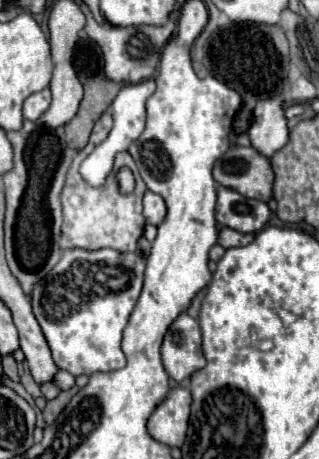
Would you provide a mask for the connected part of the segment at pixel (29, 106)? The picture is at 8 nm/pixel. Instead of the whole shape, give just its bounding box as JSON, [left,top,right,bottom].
[24,90,50,120]

